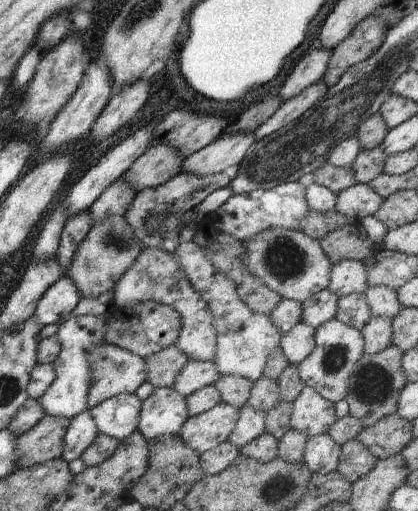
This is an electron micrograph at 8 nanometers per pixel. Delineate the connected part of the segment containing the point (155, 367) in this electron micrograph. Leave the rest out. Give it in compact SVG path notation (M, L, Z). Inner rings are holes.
M172 345L144 358L144 361L148 370L148 382L155 388L172 388L189 359L176 345Z

